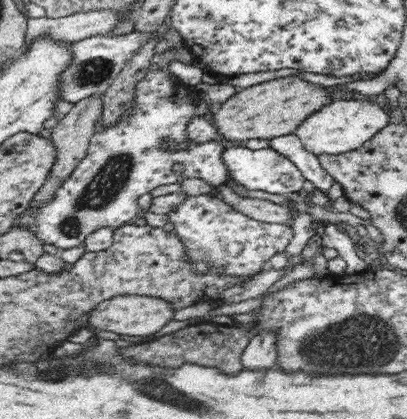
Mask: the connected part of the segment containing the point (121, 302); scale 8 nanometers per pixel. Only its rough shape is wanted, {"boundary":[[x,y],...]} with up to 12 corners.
{"boundary":[[118,296],[98,304],[87,324],[144,336],[174,320],[164,298]]}

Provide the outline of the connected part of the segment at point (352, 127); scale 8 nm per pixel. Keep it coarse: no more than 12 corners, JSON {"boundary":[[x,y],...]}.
{"boundary":[[332,101],[295,128],[317,155],[364,144],[391,117],[370,101]]}

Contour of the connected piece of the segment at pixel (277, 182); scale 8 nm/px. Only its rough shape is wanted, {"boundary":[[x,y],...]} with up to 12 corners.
{"boundary":[[226,144],[225,184],[288,194],[304,175],[284,154]]}

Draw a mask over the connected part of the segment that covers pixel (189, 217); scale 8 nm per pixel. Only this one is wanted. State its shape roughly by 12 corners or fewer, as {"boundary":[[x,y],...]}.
{"boundary":[[210,195],[167,214],[194,275],[246,279],[286,252],[288,224]]}

